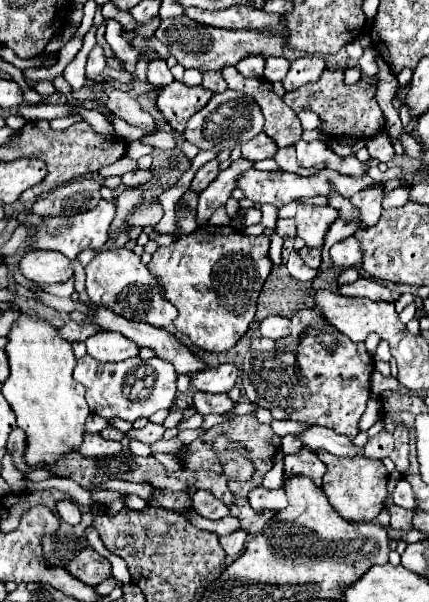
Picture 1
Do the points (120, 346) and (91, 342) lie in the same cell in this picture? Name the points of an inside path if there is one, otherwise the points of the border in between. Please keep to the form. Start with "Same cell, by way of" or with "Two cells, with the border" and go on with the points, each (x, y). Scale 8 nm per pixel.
Same cell, by way of (105, 343)

